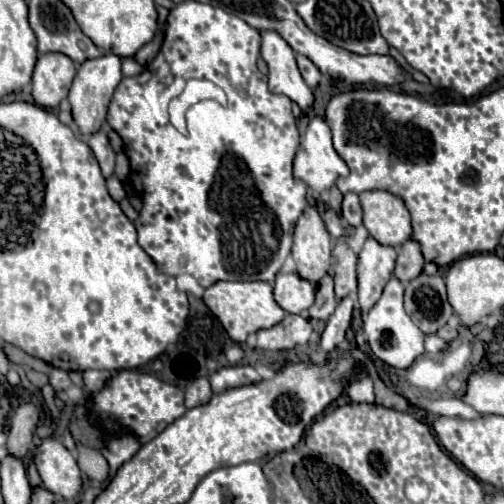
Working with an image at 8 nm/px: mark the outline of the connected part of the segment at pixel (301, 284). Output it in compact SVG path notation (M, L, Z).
M278 273L274 283L274 299L284 311L300 315L314 303L314 285L296 273Z

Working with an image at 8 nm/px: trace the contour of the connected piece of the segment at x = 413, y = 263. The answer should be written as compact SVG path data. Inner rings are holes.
M410 239L406 241L400 249L398 249L398 259L396 259L396 267L394 267L394 277L400 283L408 283L412 279L416 279L422 273L424 267L424 257L420 253L420 245Z

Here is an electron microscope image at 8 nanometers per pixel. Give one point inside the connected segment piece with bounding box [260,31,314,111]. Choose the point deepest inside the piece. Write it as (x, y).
(284, 77)

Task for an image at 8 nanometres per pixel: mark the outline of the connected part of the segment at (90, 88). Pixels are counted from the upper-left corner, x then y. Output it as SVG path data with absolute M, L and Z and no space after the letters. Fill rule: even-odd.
M102 55L98 59L90 59L78 67L78 73L70 87L68 101L72 105L72 119L78 125L78 131L82 135L92 135L102 129L102 125L106 123L108 103L112 99L116 85L120 83L120 79L122 79L120 57L116 57L116 55Z

